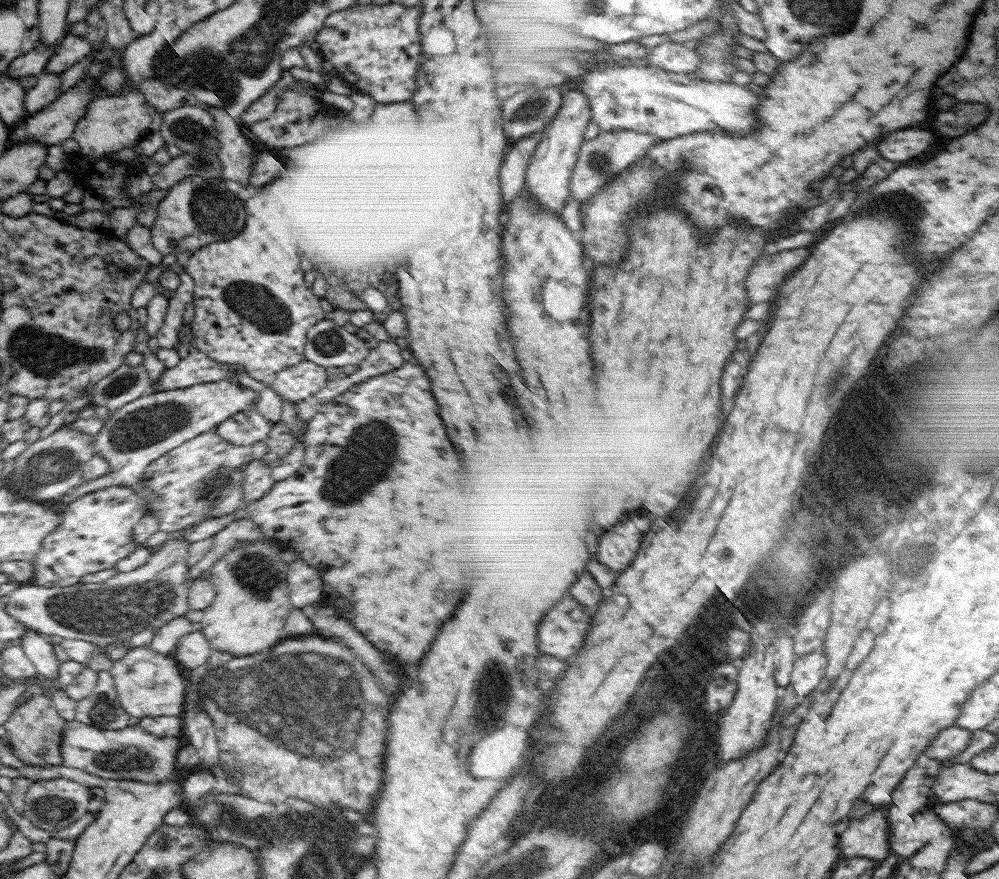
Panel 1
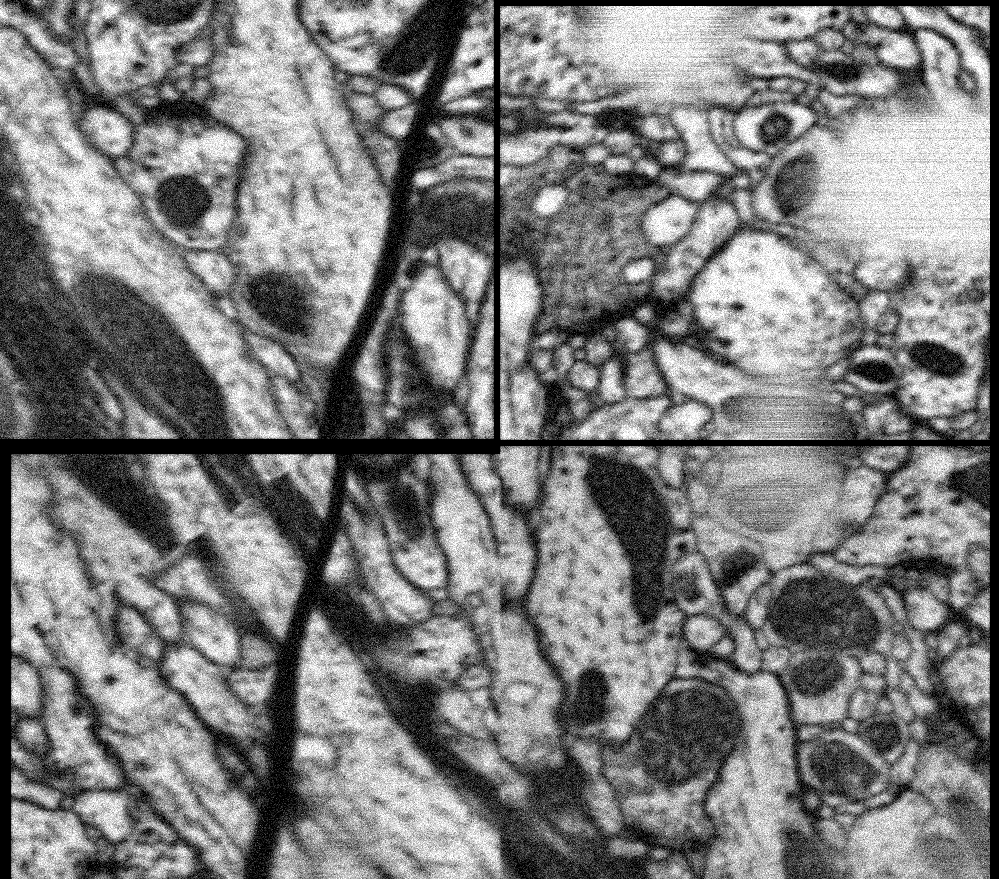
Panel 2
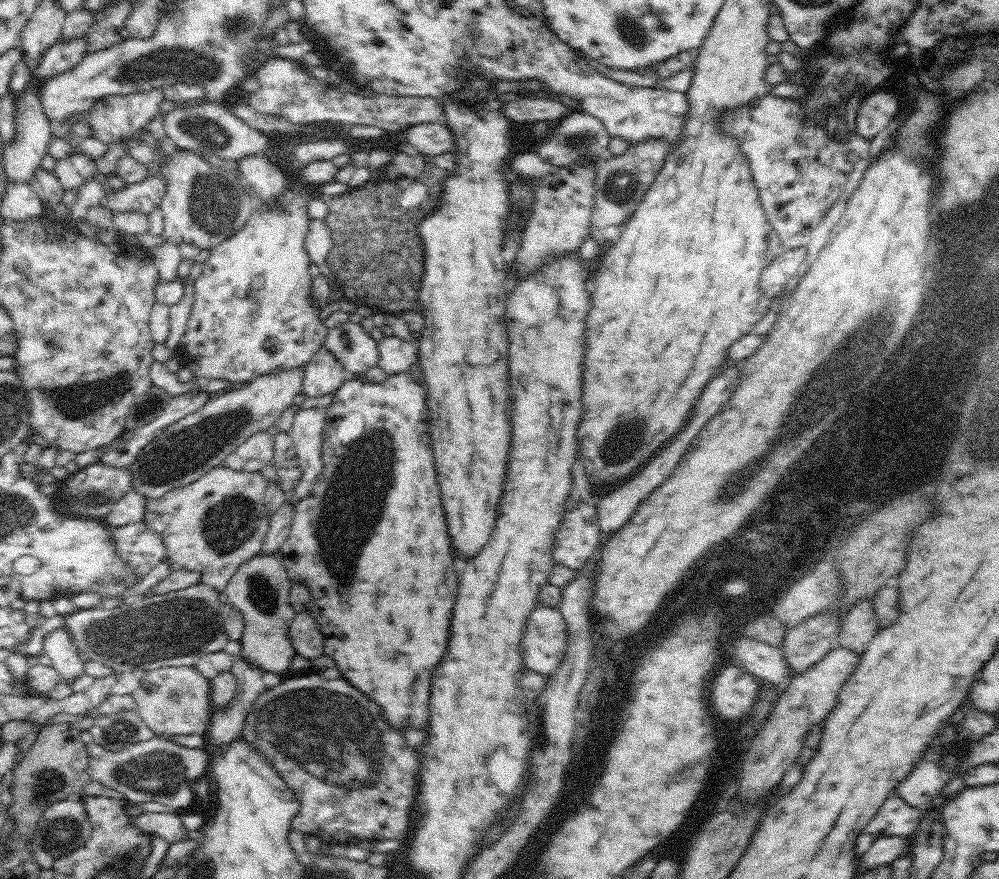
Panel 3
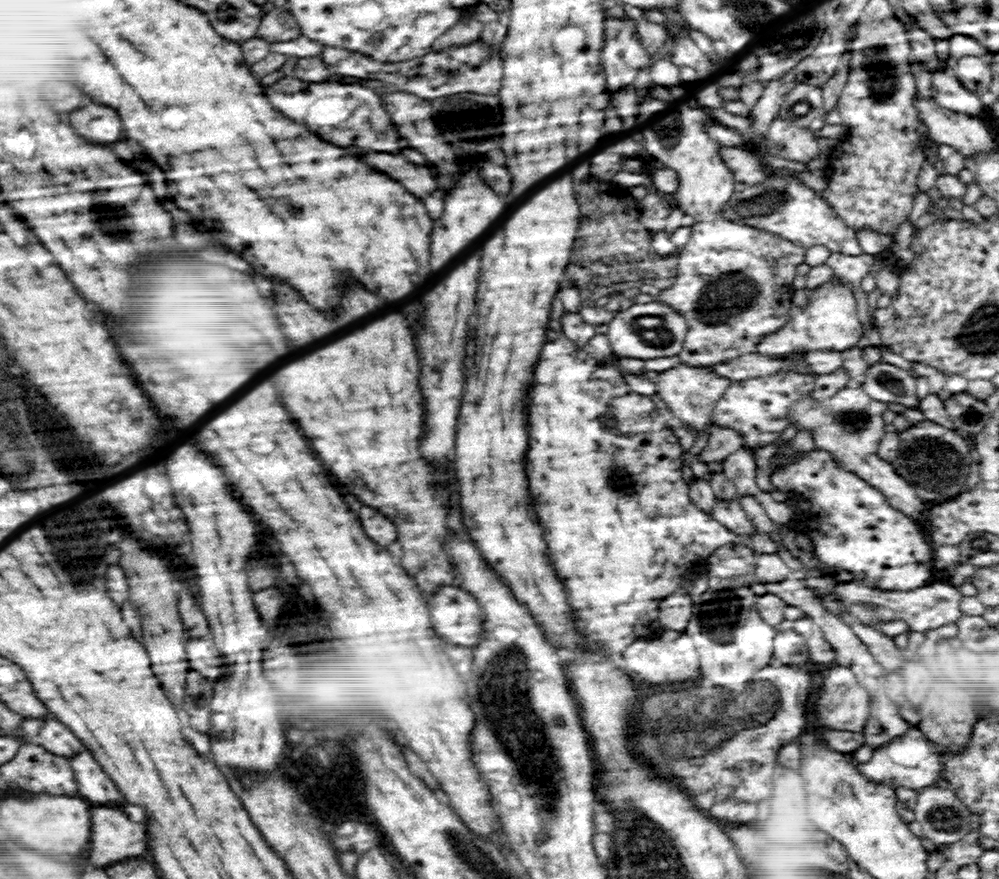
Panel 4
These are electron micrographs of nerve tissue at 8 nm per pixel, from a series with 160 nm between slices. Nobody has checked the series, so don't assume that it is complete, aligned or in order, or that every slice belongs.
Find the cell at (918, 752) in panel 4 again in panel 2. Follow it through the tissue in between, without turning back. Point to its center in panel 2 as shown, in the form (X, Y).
(841, 768)

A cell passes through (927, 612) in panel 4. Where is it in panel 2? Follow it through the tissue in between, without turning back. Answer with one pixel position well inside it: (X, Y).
(805, 612)

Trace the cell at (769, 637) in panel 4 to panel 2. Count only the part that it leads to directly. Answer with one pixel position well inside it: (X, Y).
(738, 566)

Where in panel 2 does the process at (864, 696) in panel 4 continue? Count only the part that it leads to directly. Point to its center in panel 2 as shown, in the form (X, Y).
(818, 686)

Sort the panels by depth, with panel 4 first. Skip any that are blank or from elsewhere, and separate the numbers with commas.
4, 1, 3, 2

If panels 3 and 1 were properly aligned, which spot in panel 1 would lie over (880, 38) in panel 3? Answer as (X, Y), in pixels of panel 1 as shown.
(900, 86)

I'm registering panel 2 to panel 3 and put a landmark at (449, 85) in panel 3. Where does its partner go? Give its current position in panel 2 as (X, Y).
(547, 81)

